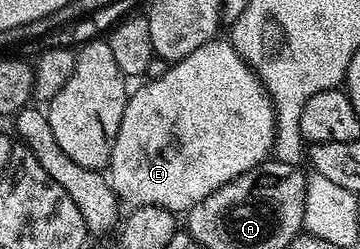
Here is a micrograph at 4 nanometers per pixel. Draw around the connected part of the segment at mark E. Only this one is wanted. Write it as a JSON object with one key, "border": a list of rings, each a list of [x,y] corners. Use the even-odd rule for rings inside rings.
{"border":[[[203,45],[196,55],[169,64],[162,79],[145,80],[143,84],[129,96],[122,111],[110,162],[112,187],[125,206],[157,205],[180,215],[218,187],[269,160],[276,143],[276,109],[268,88],[248,65],[210,67],[210,47]]]}

